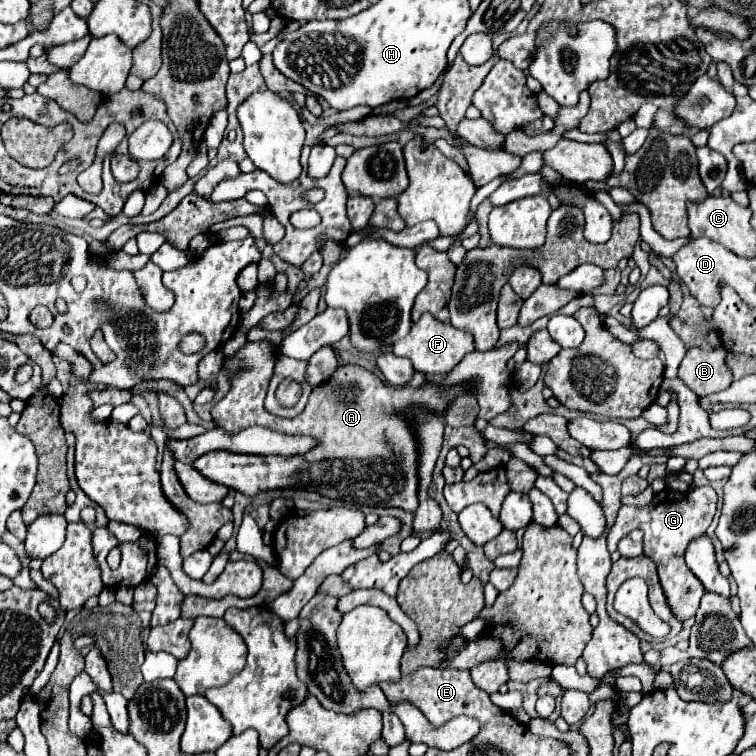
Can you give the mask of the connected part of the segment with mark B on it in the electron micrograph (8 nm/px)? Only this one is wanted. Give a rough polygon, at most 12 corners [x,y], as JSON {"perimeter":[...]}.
{"perimeter":[[687,349],[679,379],[699,397],[727,389],[723,349]]}

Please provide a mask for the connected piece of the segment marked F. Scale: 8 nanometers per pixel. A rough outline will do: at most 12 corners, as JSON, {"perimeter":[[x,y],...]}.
{"perimeter":[[425,313],[393,353],[425,375],[475,351],[467,331]]}

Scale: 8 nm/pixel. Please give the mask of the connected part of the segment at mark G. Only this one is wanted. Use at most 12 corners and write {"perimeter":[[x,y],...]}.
{"perimeter":[[663,489],[649,507],[623,505],[609,551],[645,533],[673,613],[697,613],[705,593],[685,565],[687,543],[711,525],[717,493]]}

